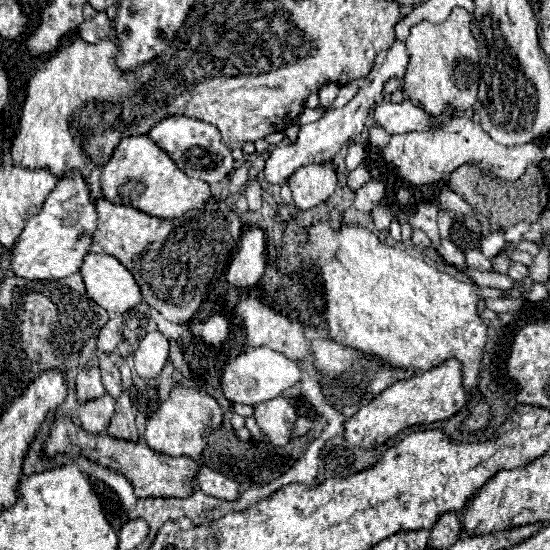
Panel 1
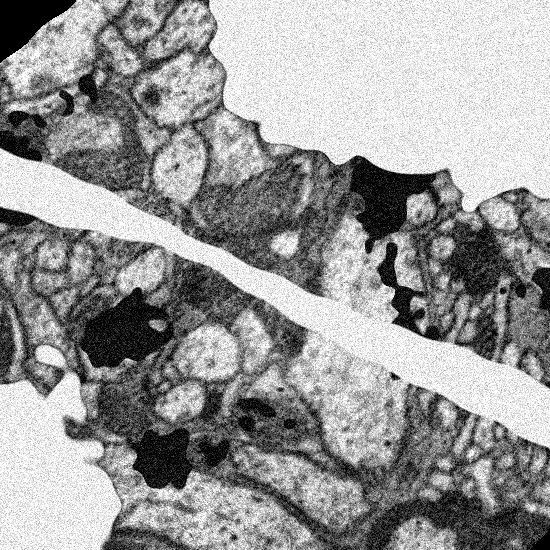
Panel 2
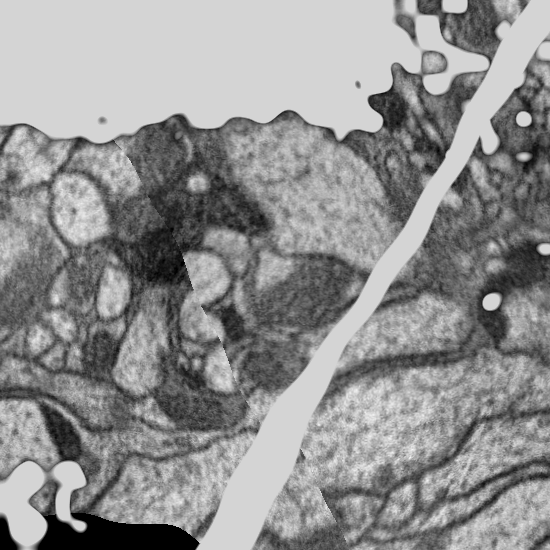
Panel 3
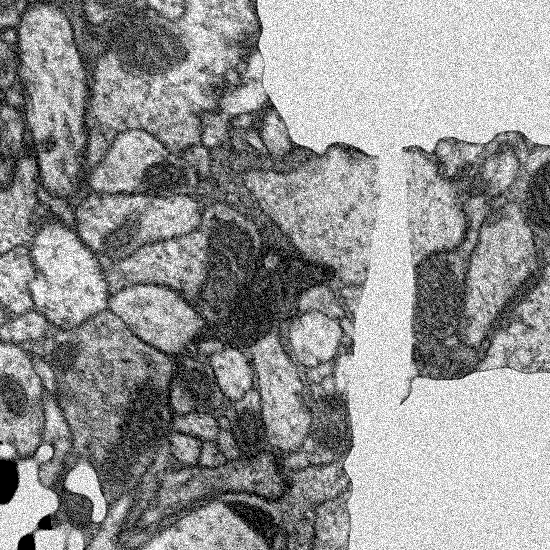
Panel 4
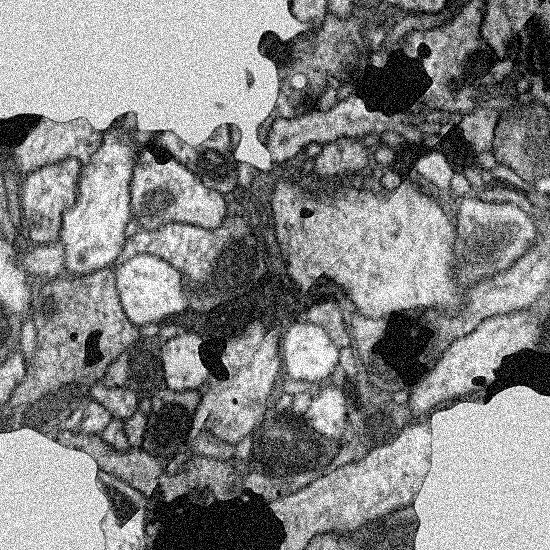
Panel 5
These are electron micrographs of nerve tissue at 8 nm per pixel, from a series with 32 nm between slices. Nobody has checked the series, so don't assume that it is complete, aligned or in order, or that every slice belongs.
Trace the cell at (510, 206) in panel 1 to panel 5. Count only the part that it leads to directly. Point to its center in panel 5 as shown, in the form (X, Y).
(534, 142)

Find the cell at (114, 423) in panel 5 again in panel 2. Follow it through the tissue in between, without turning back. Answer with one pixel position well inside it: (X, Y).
(44, 284)

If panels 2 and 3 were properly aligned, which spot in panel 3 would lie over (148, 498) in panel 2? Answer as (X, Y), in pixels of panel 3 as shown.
(308, 507)

